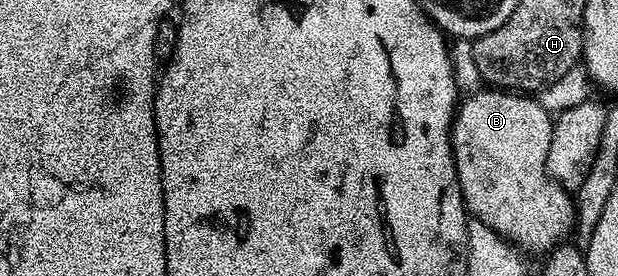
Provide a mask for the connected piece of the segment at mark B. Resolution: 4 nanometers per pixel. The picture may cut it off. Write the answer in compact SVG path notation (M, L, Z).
M483 88L480 89L478 94L466 95L458 103L455 121L451 123L451 151L453 152L453 160L457 168L457 180L461 184L463 202L467 206L468 215L474 221L483 222L489 228L493 228L493 232L497 232L502 238L507 239L508 242L514 244L520 251L526 252L528 255L530 255L529 253L540 254L540 256L546 255L566 239L563 237L567 233L570 235L576 229L576 199L568 191L564 190L547 172L549 144L551 143L554 127L551 111L546 110L539 103L538 97L528 96L523 92L508 92L502 88Z

